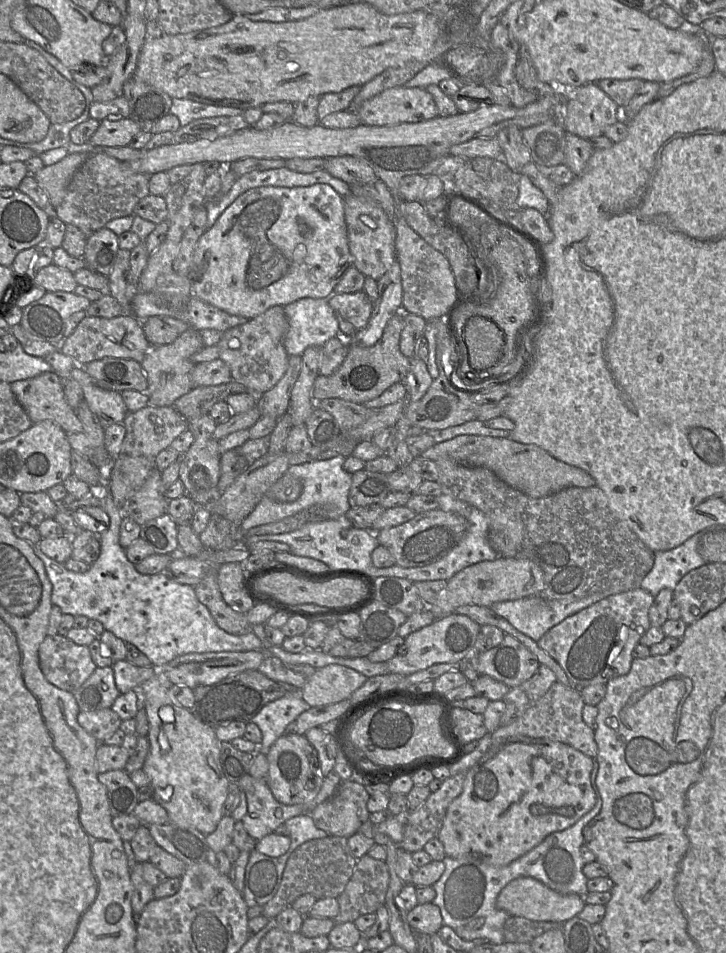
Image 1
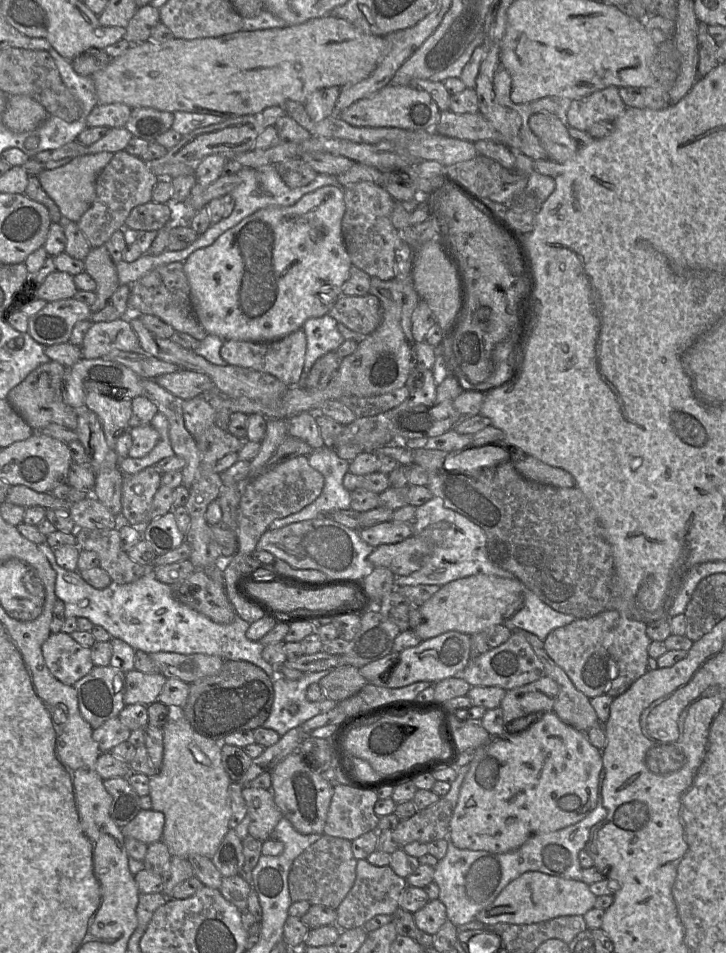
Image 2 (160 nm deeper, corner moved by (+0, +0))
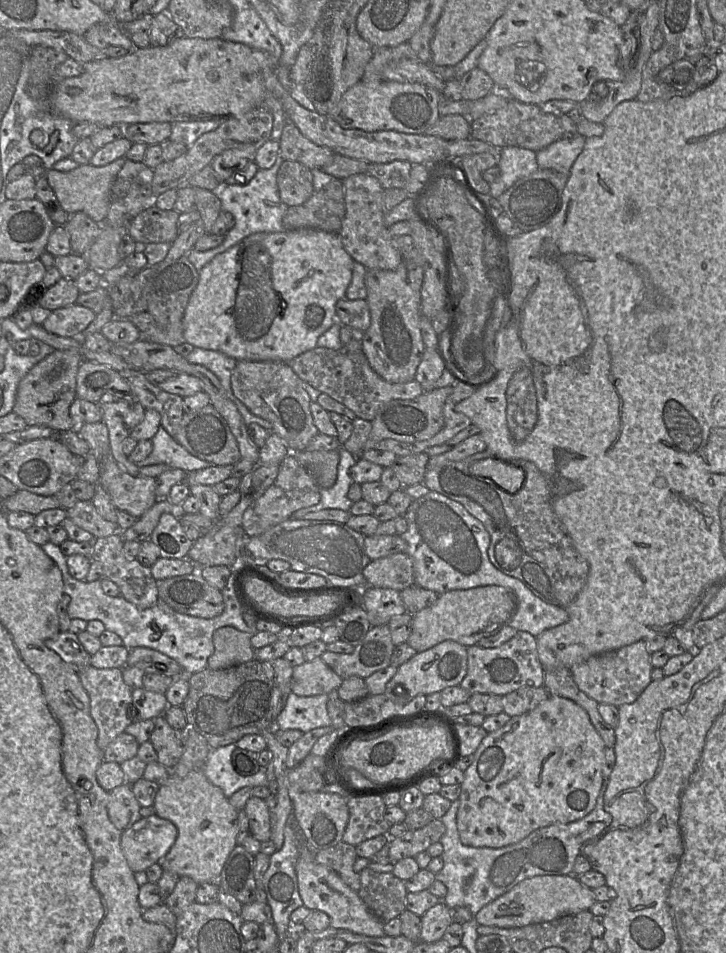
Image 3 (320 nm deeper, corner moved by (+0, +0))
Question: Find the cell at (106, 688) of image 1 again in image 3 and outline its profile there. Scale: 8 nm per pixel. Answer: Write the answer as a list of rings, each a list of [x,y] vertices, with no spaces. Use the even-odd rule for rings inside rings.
[[[89,665],[77,674],[90,698],[90,714],[98,728],[97,746],[103,753],[133,722],[132,689],[123,680],[122,668],[98,669]]]

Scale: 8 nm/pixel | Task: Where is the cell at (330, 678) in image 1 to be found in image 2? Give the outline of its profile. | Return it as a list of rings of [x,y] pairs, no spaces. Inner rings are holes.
[[[448,631],[423,640],[417,646],[406,648],[400,653],[398,663],[385,670],[379,678],[368,683],[385,688],[401,688],[415,682],[437,683],[443,679],[460,676],[470,662],[471,637],[458,631]]]

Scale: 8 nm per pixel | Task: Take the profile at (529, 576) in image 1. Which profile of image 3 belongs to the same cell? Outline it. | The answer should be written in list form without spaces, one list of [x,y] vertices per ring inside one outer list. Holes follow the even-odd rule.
[[[497,585],[445,592],[438,595],[432,604],[412,615],[412,630],[407,643],[416,652],[425,651],[446,640],[465,647],[476,645],[483,637],[493,635],[506,625],[516,605],[514,592]]]

